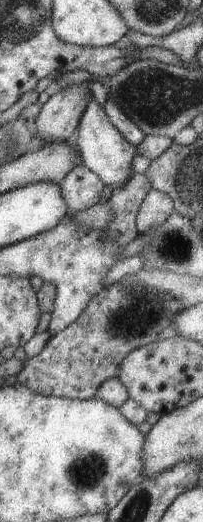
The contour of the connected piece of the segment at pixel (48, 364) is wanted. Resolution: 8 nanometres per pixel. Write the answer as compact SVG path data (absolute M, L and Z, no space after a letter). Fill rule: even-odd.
M118 283L105 286L97 295L93 296L93 299L90 299L89 305L85 308L85 311L81 312L81 315L73 323L70 323L65 329L59 331L54 336L51 335L46 346L43 350L35 357L26 359L24 366L20 373L17 374L17 379L19 384L26 385L32 390L38 391L39 394L44 396L65 396L66 398L77 398L80 400L88 400L95 397L99 386L109 378L117 378L120 370L120 365L125 356L128 353L131 353L133 350L139 349L144 345L150 344L157 340L157 334L163 331L166 327L172 324L172 317L183 308L186 308L187 305L185 302L179 301L176 298L173 298L170 295L160 294L154 292L153 290L149 291L144 288L144 286L135 285L133 289L132 284L128 284L125 288L121 288Z

